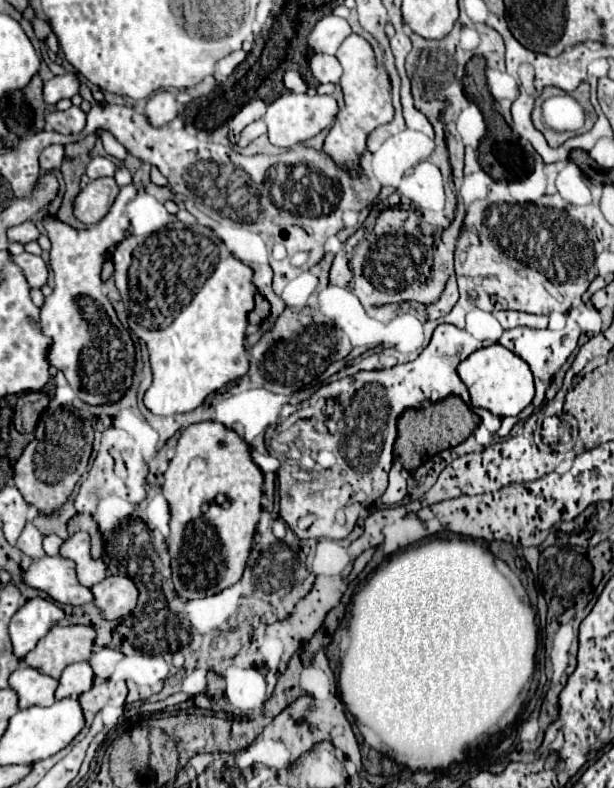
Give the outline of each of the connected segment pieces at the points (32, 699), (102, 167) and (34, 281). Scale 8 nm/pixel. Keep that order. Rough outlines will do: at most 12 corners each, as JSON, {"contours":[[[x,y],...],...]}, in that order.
{"contours":[[[21,663],[9,685],[19,709],[51,705],[59,681]],[[95,157],[87,165],[89,179],[113,177],[115,161]],[[29,253],[11,257],[25,273],[29,287],[43,287],[47,263]]]}

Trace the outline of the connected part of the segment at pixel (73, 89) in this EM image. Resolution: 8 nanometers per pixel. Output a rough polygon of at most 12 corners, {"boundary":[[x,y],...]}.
{"boundary":[[73,73],[53,77],[43,85],[47,105],[79,93]]}

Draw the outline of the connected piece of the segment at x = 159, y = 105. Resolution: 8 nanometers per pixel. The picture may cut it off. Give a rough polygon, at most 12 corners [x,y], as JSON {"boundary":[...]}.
{"boundary":[[153,95],[143,113],[153,127],[177,117],[175,95]]}

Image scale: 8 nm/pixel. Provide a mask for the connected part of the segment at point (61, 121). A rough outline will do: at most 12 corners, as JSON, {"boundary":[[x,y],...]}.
{"boundary":[[79,107],[49,111],[47,123],[63,135],[81,133]]}

